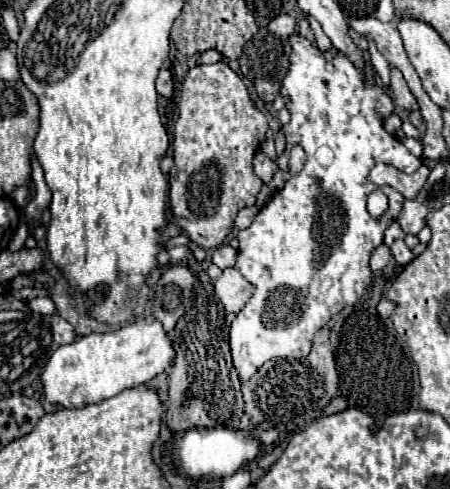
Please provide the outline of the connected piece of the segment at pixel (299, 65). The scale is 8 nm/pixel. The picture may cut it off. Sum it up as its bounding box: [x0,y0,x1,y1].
[229,34,421,380]

